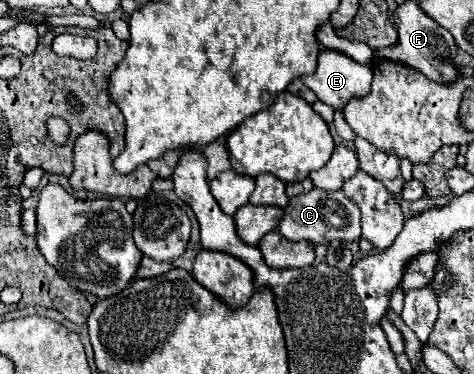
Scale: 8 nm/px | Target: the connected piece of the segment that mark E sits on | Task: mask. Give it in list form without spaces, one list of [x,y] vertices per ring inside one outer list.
[[[322,48],[318,56],[318,68],[310,76],[300,76],[300,80],[316,94],[318,100],[326,102],[332,108],[342,108],[354,96],[366,96],[372,82],[372,68],[368,64],[358,64],[346,54],[330,48]]]

